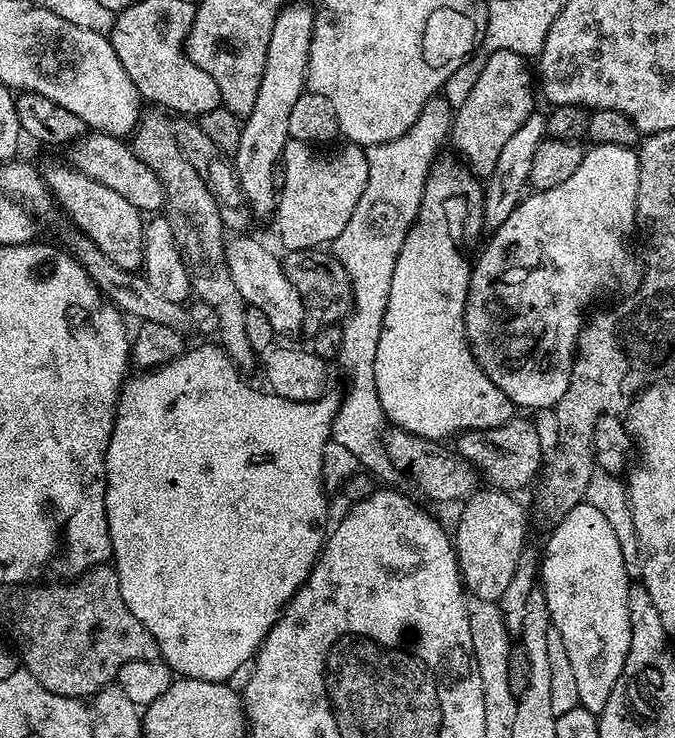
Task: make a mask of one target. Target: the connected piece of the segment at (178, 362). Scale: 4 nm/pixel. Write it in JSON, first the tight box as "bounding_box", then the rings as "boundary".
{"bounding_box":[104,343,341,682],"boundary":[[[215,343],[213,345],[204,344],[201,348],[189,347],[183,356],[177,356],[169,364],[165,364],[163,368],[144,370],[136,375],[140,376],[134,377],[135,375],[133,375],[131,378],[125,379],[124,387],[120,390],[120,400],[116,403],[116,421],[112,427],[108,449],[104,455],[104,509],[106,510],[106,518],[108,519],[110,542],[112,543],[110,560],[118,574],[118,586],[122,586],[122,598],[126,601],[126,606],[130,610],[130,614],[134,614],[134,618],[138,618],[138,622],[142,622],[142,626],[146,626],[146,630],[150,630],[150,634],[154,634],[154,642],[158,642],[158,650],[160,651],[161,657],[164,663],[172,669],[173,673],[177,677],[190,680],[218,680],[228,682],[233,679],[231,676],[244,663],[245,667],[255,657],[256,653],[259,652],[260,646],[266,638],[266,634],[272,629],[272,625],[276,623],[277,618],[280,617],[280,613],[284,611],[284,607],[292,599],[292,595],[303,586],[307,581],[308,575],[312,573],[312,568],[320,556],[320,549],[324,546],[326,539],[324,519],[328,516],[328,500],[324,497],[326,485],[324,483],[324,475],[322,474],[322,450],[326,446],[326,442],[332,439],[332,423],[340,409],[341,397],[339,395],[331,396],[331,394],[325,394],[316,400],[294,402],[293,400],[287,400],[276,395],[271,390],[259,392],[258,389],[251,388],[246,381],[240,380],[240,376],[242,376],[241,369],[237,368],[232,363],[232,359],[228,357],[227,352]]]}

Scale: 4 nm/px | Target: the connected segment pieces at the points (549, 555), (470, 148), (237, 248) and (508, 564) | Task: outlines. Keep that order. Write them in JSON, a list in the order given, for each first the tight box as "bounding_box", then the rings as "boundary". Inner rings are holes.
[{"bounding_box":[538,502,630,714],"boundary":[[[587,502],[574,506],[566,518],[562,518],[551,529],[548,545],[542,548],[542,559],[539,566],[538,584],[546,598],[550,610],[552,626],[562,634],[566,645],[566,654],[570,658],[578,685],[580,706],[598,714],[610,699],[610,690],[626,666],[626,654],[630,650],[630,614],[628,613],[628,585],[630,577],[622,562],[622,546],[614,534],[610,522],[594,506]]]},{"bounding_box":[450,51,534,178],"boundary":[[[489,51],[486,66],[482,66],[478,74],[478,82],[474,82],[470,94],[466,94],[466,102],[455,109],[450,144],[460,151],[459,159],[477,177],[486,178],[491,174],[503,144],[534,110],[534,76],[528,73],[528,64],[529,61],[516,52]]]},{"bounding_box":[224,234,306,334],"boundary":[[[232,234],[224,241],[224,257],[234,286],[238,286],[238,294],[242,294],[245,305],[262,310],[262,314],[270,318],[270,326],[274,326],[277,334],[298,331],[300,323],[306,320],[306,305],[294,282],[284,273],[281,257],[276,257],[254,237],[244,235],[248,234]]]},{"bounding_box":[454,486,528,602],"boundary":[[[491,486],[477,490],[463,501],[460,517],[454,528],[456,561],[460,567],[460,579],[465,589],[477,600],[498,602],[514,575],[514,568],[528,539],[528,520],[517,497]]]}]

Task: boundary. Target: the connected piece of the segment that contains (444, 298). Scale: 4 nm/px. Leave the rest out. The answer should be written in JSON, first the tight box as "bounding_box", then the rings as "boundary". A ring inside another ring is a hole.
{"bounding_box":[374,155,514,442],"boundary":[[[441,155],[432,165],[428,177],[426,178],[426,190],[422,194],[422,206],[416,215],[416,221],[410,226],[406,238],[402,242],[402,250],[398,254],[398,262],[394,262],[394,278],[390,278],[390,298],[386,302],[386,314],[382,318],[382,334],[378,338],[378,358],[374,358],[374,382],[378,382],[378,398],[382,402],[385,410],[400,408],[399,427],[405,428],[406,431],[421,436],[427,440],[437,442],[447,441],[457,434],[468,431],[469,428],[493,428],[502,426],[507,420],[513,419],[514,405],[494,382],[478,366],[474,358],[471,346],[468,345],[466,338],[466,326],[464,325],[464,307],[468,297],[468,287],[472,277],[472,266],[474,263],[474,248],[472,252],[471,244],[479,238],[480,232],[485,231],[484,227],[484,189],[481,181],[475,175],[470,174],[469,169],[463,163],[455,159]]]}

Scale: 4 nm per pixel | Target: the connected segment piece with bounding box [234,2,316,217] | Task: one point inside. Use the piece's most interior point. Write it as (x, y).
(265, 134)

